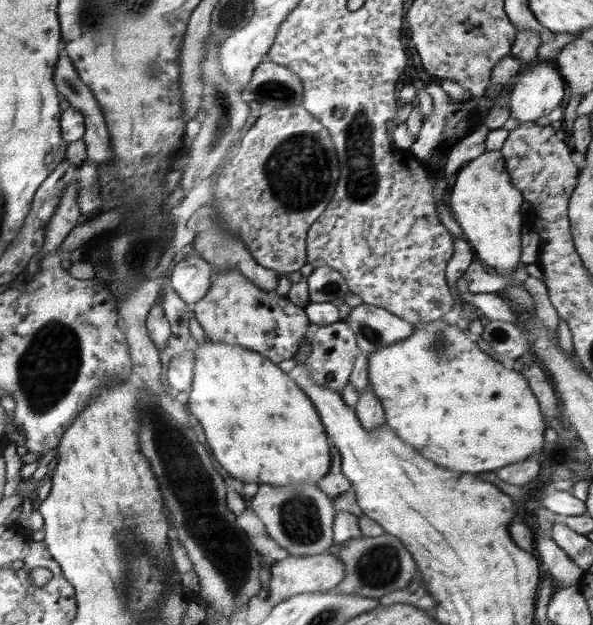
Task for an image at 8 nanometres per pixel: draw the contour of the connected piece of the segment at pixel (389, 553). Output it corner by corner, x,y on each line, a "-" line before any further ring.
389,533
379,537
363,536
347,540
335,556
345,564
345,577
332,590
337,594
357,593
369,598
383,597
391,591
403,589
417,571
415,560
411,559
407,549
401,545
397,536

